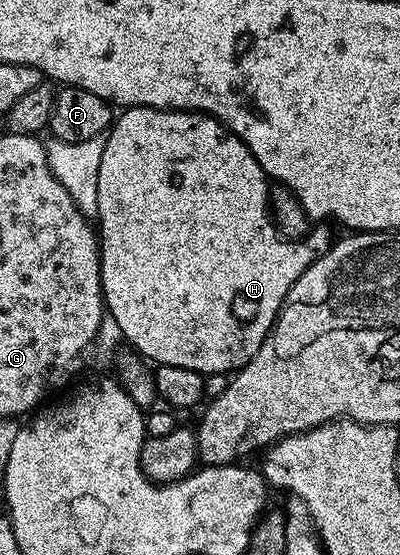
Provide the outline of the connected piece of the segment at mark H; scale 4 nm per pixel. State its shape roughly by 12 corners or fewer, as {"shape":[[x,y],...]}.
{"shape":[[127,107],[101,298],[153,365],[251,361],[328,226],[286,239],[237,135]]}

